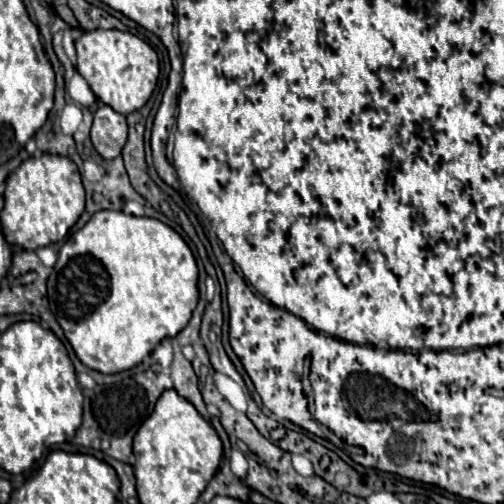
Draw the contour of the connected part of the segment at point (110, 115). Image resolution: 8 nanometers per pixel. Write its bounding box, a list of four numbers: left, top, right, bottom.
[92,105,128,159]

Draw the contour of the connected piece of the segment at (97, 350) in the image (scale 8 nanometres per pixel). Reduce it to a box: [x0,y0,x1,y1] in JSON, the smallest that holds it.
[48,211,198,373]

